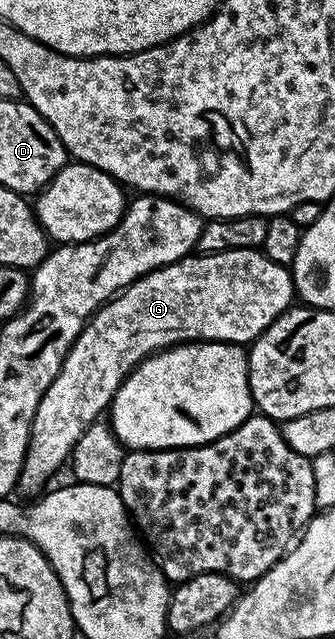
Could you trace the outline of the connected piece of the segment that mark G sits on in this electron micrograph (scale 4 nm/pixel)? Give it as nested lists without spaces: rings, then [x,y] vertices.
[[[254,247],[213,255],[193,253],[177,263],[160,267],[149,275],[135,279],[93,313],[80,330],[80,336],[72,342],[72,348],[62,361],[58,377],[54,377],[50,389],[42,393],[42,401],[38,401],[38,409],[34,413],[26,457],[20,470],[19,494],[36,497],[49,486],[47,483],[51,481],[52,474],[63,463],[65,466],[69,462],[74,445],[78,445],[78,437],[82,437],[88,426],[103,416],[100,415],[103,411],[105,414],[111,408],[112,398],[118,393],[124,378],[148,356],[165,351],[167,347],[179,347],[182,343],[251,345],[293,303],[291,270],[270,261],[263,250]]]

